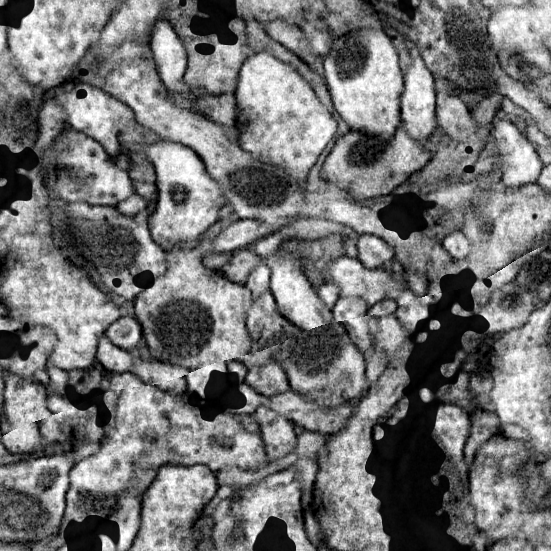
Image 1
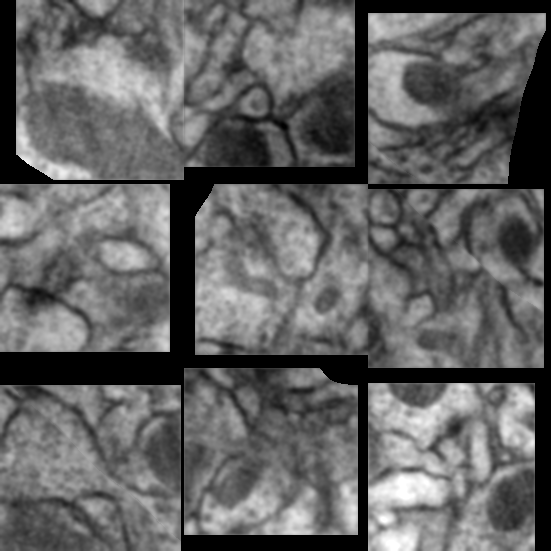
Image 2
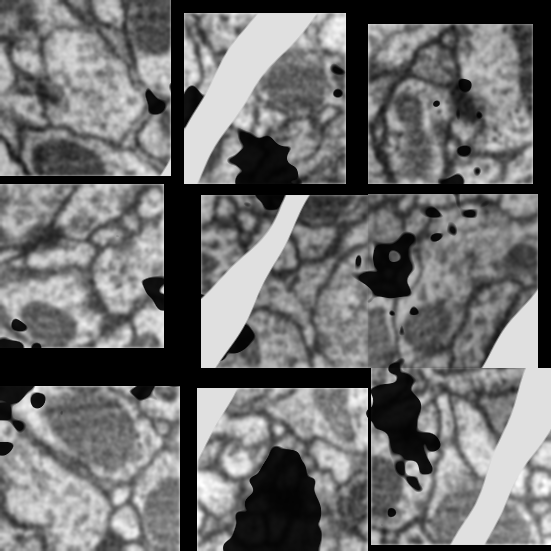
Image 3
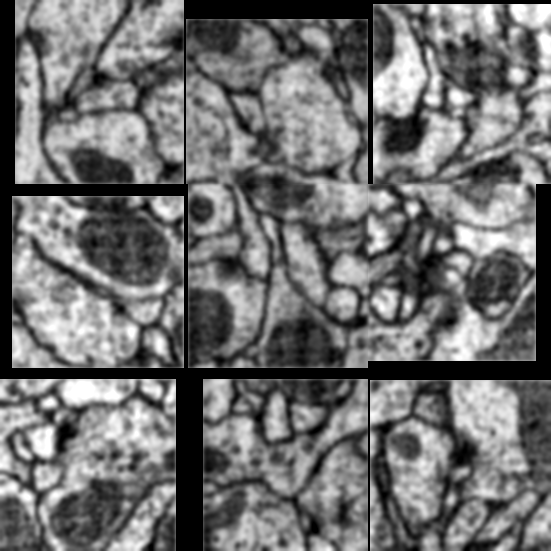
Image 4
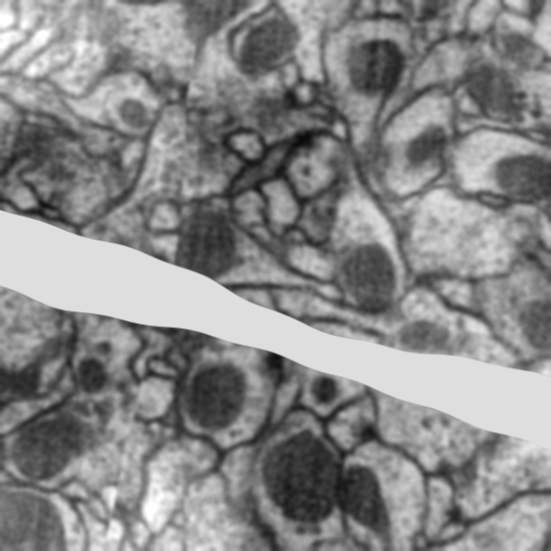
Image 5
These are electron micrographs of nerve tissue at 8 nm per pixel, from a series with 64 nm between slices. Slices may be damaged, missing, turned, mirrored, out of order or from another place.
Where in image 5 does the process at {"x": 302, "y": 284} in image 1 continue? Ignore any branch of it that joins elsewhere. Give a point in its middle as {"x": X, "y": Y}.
{"x": 307, "y": 258}

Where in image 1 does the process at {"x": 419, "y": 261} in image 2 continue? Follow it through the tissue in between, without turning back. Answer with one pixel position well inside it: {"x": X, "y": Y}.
{"x": 417, "y": 283}

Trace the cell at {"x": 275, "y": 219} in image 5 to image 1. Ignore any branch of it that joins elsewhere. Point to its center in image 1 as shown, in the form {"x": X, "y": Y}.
{"x": 373, "y": 286}

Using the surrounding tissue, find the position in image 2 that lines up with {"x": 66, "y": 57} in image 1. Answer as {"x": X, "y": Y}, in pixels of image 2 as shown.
{"x": 351, "y": 528}

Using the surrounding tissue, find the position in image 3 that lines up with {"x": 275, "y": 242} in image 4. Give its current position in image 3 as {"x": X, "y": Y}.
{"x": 443, "y": 410}

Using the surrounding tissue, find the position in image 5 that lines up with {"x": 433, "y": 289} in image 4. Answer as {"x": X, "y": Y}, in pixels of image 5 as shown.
{"x": 260, "y": 100}

